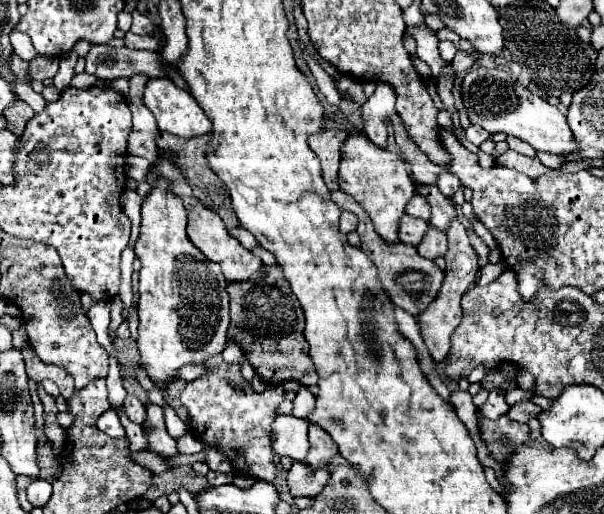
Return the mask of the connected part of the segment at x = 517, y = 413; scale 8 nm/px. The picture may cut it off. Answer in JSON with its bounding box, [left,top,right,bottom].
[508,400,542,424]

